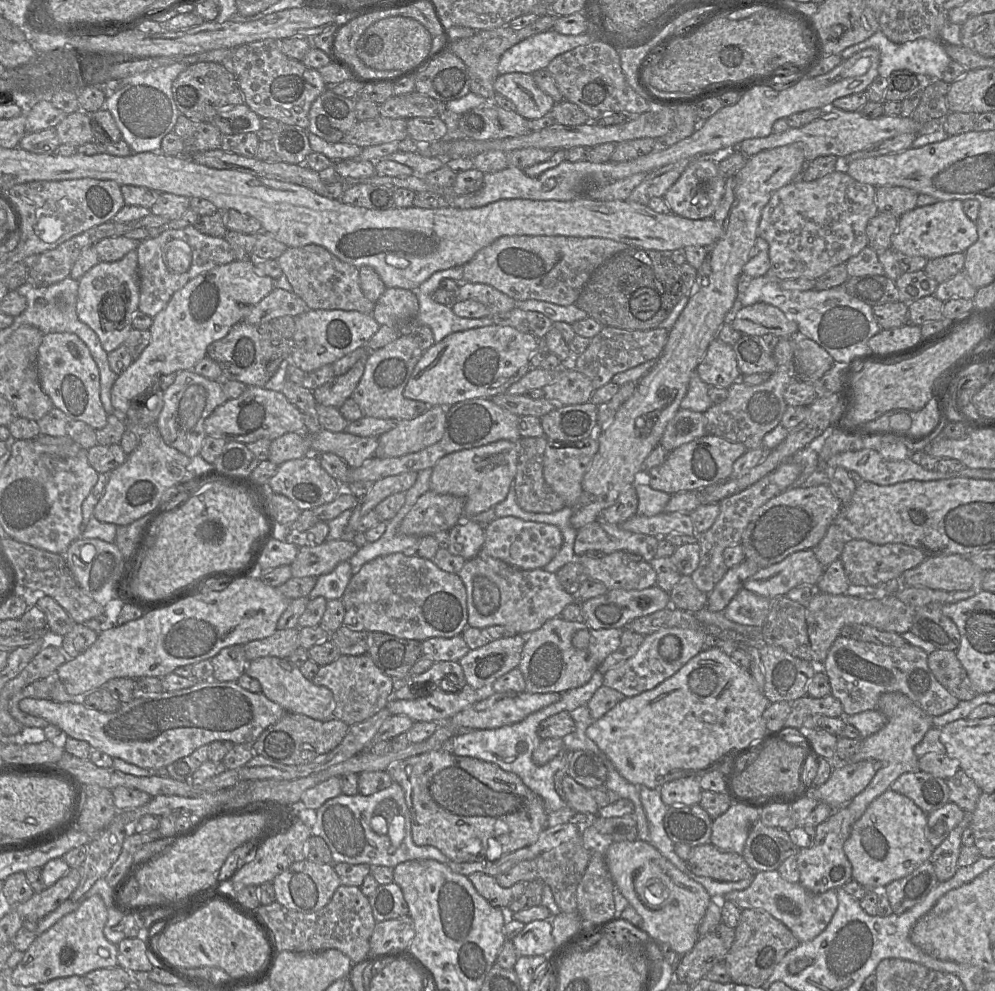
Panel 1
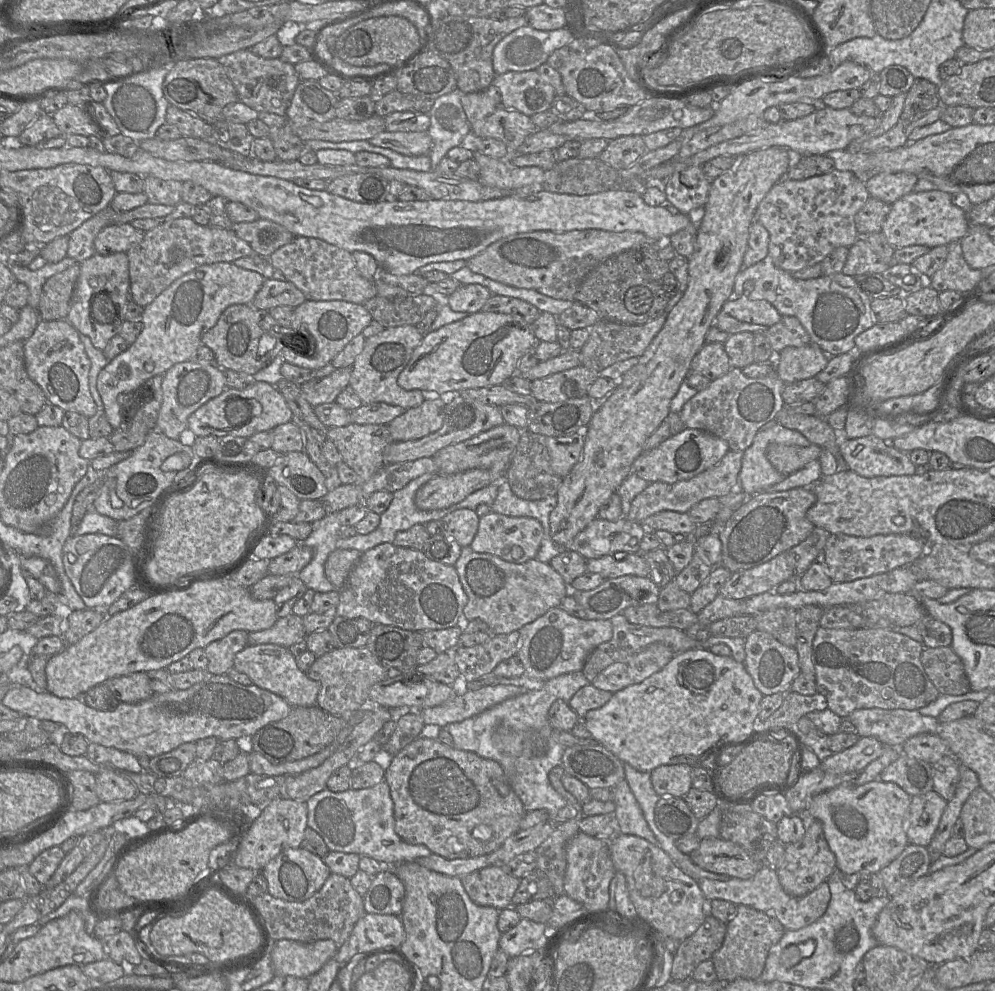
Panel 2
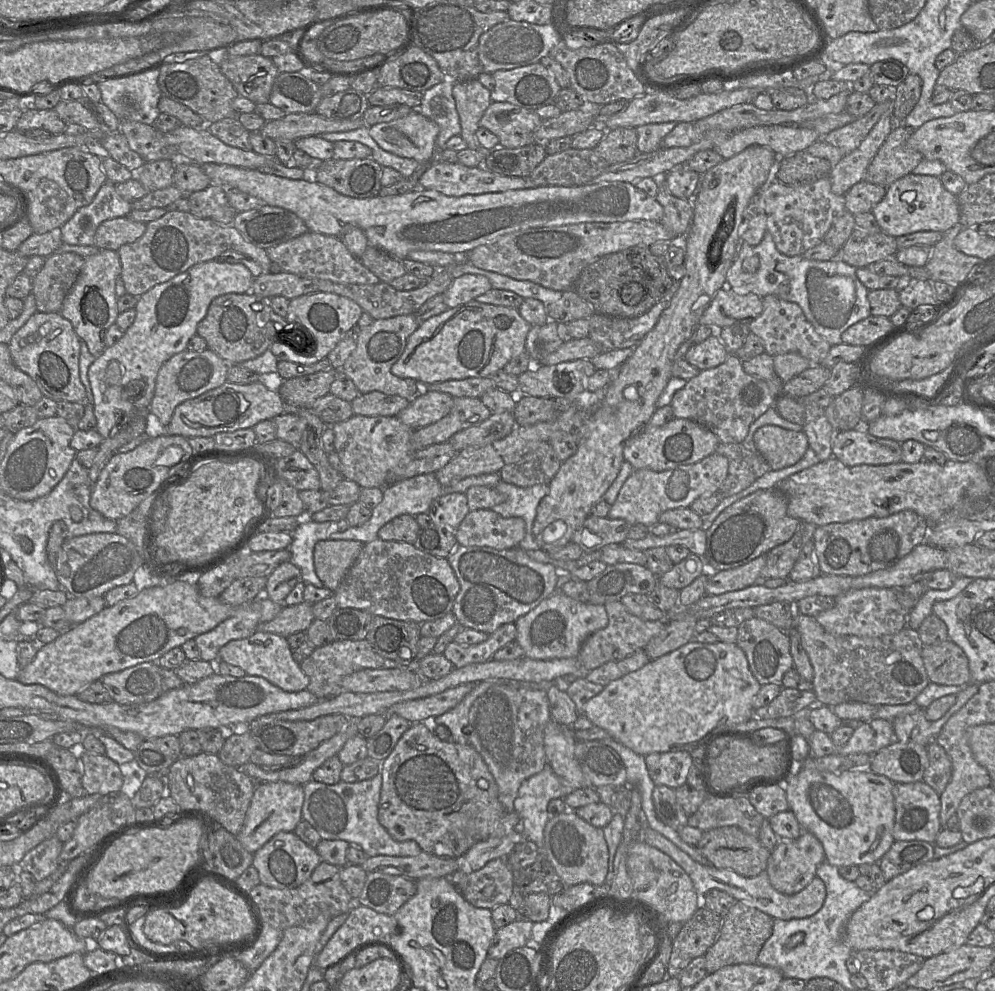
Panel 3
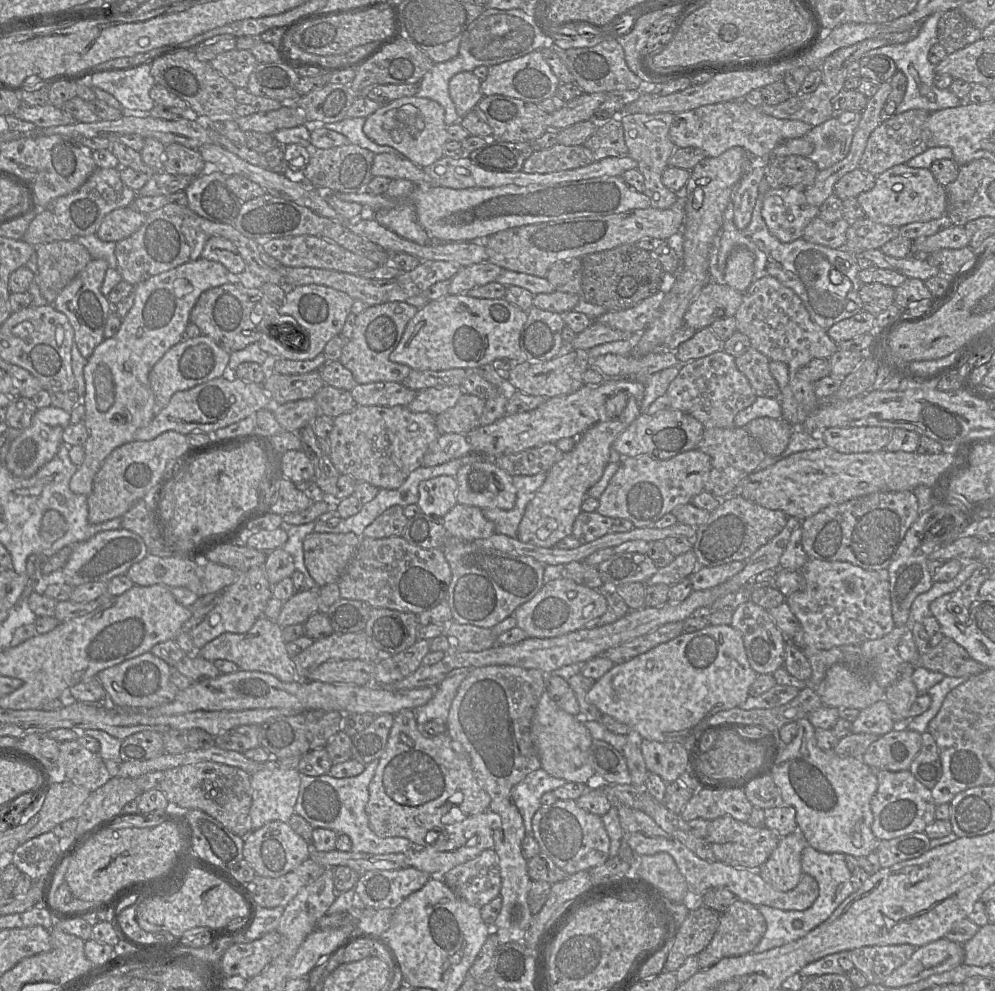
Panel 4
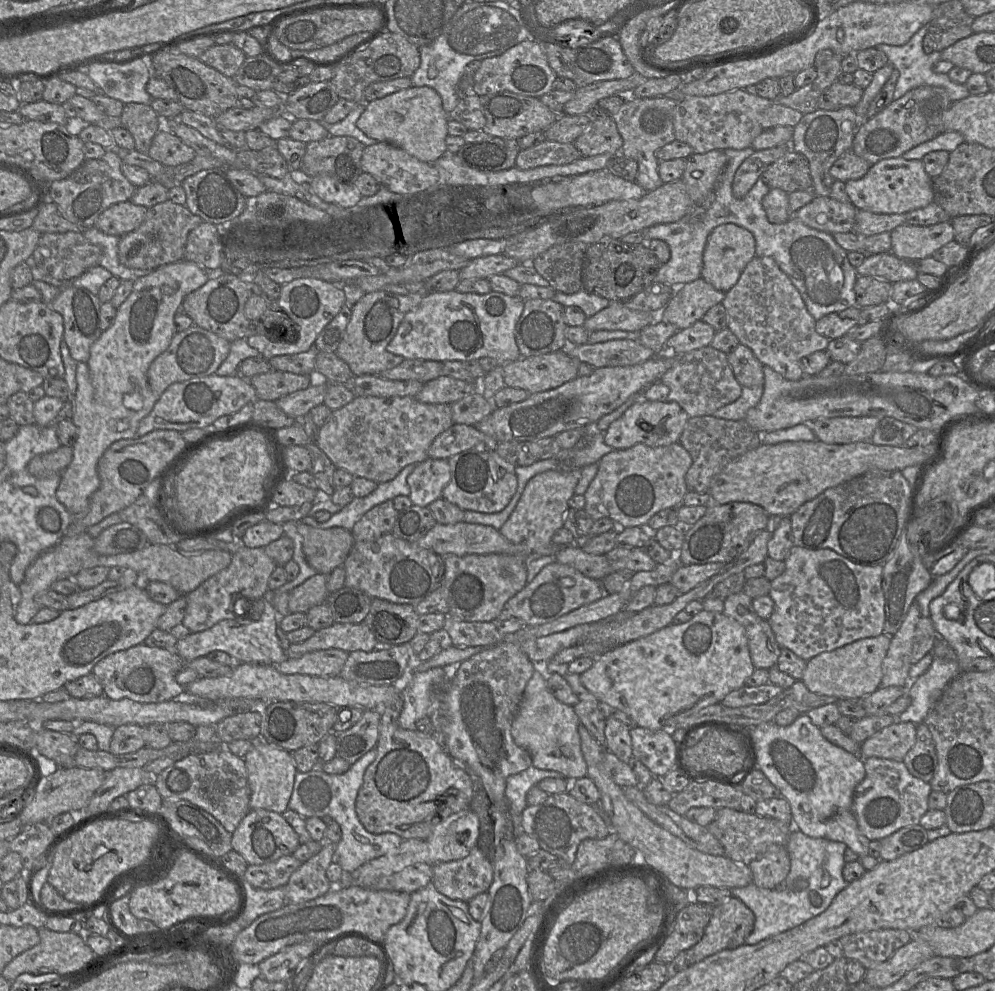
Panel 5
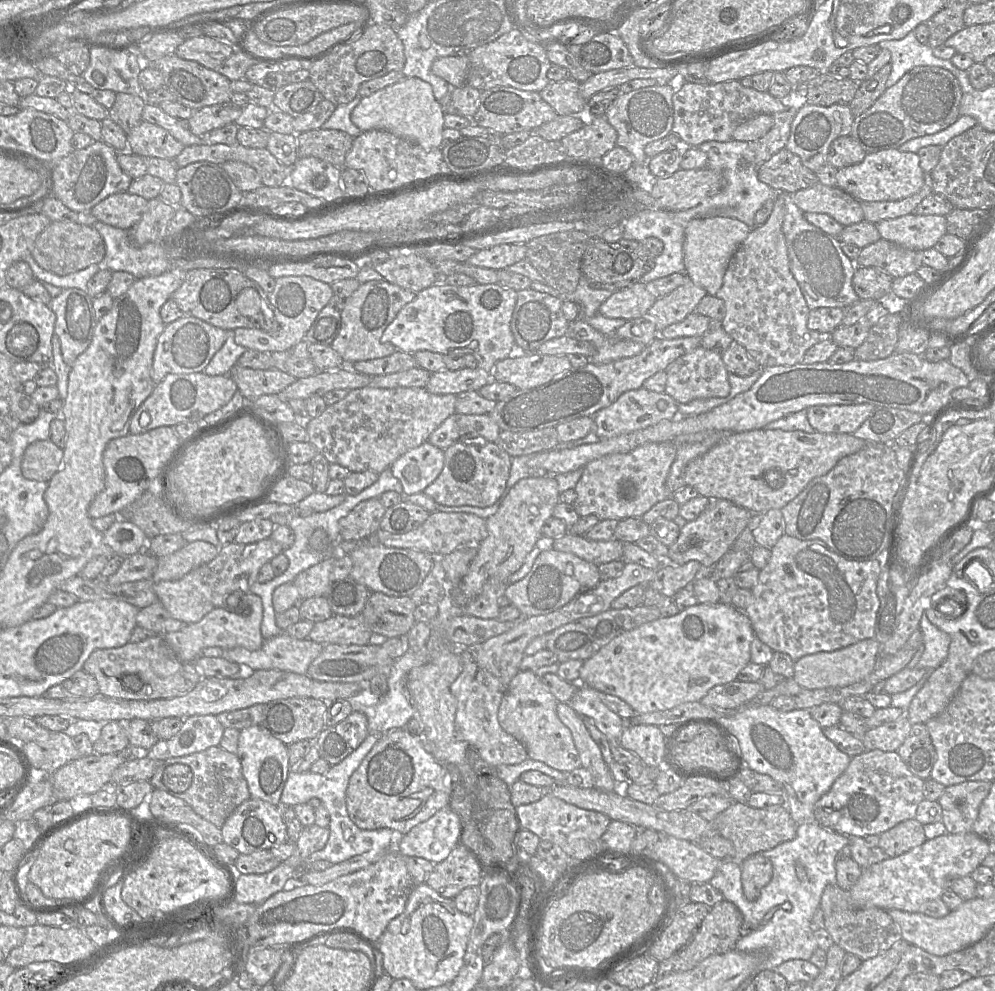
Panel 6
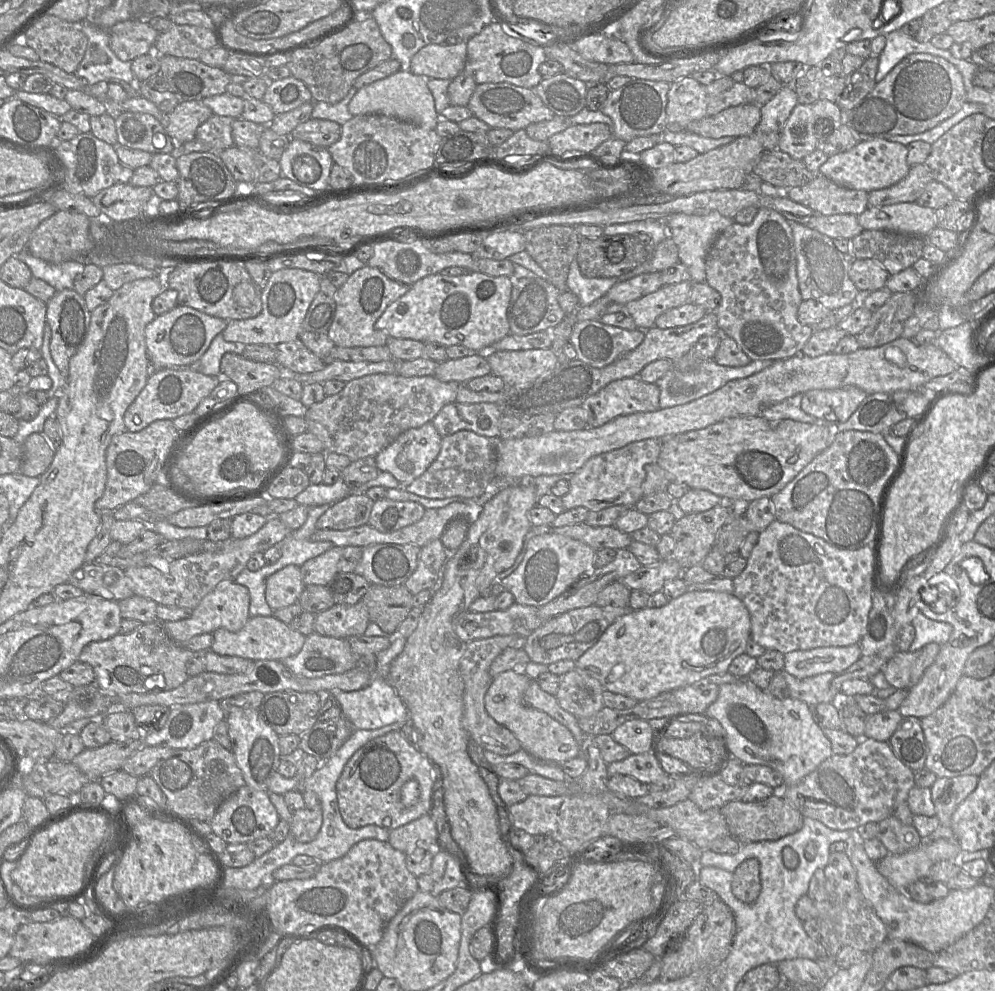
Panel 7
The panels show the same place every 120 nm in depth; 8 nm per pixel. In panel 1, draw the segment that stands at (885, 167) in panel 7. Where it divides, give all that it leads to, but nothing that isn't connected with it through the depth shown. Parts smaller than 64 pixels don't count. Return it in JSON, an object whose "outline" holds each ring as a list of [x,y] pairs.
{"outline":[[[937,200],[931,205],[915,207],[898,218],[897,229],[891,240],[891,249],[896,253],[921,256],[930,260],[964,253],[977,239],[976,224],[965,214],[961,200]]]}

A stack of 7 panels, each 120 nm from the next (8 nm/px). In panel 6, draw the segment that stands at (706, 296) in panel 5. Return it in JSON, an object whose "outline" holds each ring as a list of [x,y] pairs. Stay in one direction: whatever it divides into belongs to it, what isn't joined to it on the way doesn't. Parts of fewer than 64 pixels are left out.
{"outline":[[[687,277],[686,282],[671,293],[657,298],[643,318],[652,322],[660,332],[694,312],[706,294],[705,289],[696,286]]]}

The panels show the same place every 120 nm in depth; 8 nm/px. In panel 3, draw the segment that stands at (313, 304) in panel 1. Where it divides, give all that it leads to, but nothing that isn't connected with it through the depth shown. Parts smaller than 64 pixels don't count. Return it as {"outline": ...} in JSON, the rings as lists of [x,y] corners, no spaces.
{"outline":[[[308,231],[277,246],[266,249],[272,262],[277,263],[282,271],[298,275],[303,278],[329,280],[339,284],[377,284],[380,279],[365,267],[359,258],[354,257],[341,238]]]}

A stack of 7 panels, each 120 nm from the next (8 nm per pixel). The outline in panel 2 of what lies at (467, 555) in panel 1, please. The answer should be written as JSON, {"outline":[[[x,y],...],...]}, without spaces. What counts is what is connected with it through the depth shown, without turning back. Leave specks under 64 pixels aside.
{"outline":[[[461,508],[448,513],[441,519],[443,533],[453,537],[459,545],[470,546],[479,526],[479,516],[474,510]]]}

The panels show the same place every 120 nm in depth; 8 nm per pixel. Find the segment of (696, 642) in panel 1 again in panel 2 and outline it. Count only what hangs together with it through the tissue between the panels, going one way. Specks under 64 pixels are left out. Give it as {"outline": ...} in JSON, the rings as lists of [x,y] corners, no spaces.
{"outline":[[[663,643],[651,644],[624,661],[609,665],[590,684],[615,693],[660,671],[675,655],[673,649]]]}

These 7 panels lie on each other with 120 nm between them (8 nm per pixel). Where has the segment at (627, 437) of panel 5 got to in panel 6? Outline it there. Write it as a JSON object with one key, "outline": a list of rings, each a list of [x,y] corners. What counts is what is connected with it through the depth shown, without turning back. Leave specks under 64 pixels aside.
{"outline":[[[644,386],[624,392],[610,406],[593,416],[595,432],[600,439],[642,430],[665,419],[673,419],[678,414],[678,403],[667,393],[647,390]]]}

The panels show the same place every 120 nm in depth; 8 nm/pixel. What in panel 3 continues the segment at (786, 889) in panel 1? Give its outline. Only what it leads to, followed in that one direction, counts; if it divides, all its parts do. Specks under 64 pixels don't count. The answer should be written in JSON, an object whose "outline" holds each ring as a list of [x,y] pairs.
{"outline":[[[648,825],[642,828],[642,839],[639,840],[643,840],[648,845],[664,852],[681,866],[691,878],[697,894],[705,894],[711,889],[718,889],[728,893],[736,901],[741,901],[757,908],[771,916],[773,919],[791,920],[810,917],[821,909],[826,898],[826,886],[823,880],[818,876],[815,876],[811,882],[798,893],[785,895],[774,889],[766,871],[763,871],[754,877],[745,877],[726,869],[702,865],[693,860],[673,842]]]}

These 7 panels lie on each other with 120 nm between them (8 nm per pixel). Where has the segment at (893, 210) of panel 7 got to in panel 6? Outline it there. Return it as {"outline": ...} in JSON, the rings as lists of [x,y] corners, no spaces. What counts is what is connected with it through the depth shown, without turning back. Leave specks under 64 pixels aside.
{"outline":[[[910,213],[875,224],[881,238],[903,248],[922,252],[934,248],[947,233],[946,219],[940,215],[916,215]]]}

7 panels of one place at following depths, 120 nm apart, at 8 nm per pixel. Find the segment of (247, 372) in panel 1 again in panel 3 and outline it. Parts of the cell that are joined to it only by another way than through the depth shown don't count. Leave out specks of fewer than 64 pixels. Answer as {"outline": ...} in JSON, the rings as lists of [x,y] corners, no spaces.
{"outline":[[[229,293],[211,302],[206,316],[197,326],[197,334],[206,340],[209,349],[228,364],[240,364],[259,357],[277,339],[282,339],[280,323],[287,325],[290,321],[277,315],[268,299],[253,293]]]}

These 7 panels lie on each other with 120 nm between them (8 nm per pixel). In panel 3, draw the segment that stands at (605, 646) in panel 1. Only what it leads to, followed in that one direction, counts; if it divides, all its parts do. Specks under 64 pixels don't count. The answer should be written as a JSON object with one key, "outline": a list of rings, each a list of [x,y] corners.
{"outline":[[[557,591],[516,621],[517,641],[526,657],[534,660],[577,658],[588,636],[609,623],[604,605],[582,603]]]}

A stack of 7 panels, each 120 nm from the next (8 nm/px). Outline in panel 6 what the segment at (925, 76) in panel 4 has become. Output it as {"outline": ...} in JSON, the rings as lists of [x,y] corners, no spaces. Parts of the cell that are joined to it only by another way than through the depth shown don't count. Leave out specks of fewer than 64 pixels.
{"outline":[[[914,31],[899,40],[887,40],[878,43],[881,49],[891,53],[891,73],[886,87],[896,84],[904,74],[916,66],[938,66],[950,71],[959,81],[963,94],[972,93],[975,89],[970,83],[968,72],[954,66],[951,60],[938,58],[933,48],[918,41]]]}

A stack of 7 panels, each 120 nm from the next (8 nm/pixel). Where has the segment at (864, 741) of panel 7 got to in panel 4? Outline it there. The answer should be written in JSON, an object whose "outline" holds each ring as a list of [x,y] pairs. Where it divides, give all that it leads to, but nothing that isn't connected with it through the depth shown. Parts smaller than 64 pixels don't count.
{"outline":[[[876,770],[878,788],[871,799],[872,831],[879,841],[890,840],[912,832],[925,831],[935,819],[937,804],[930,788],[922,784],[910,770]]]}

